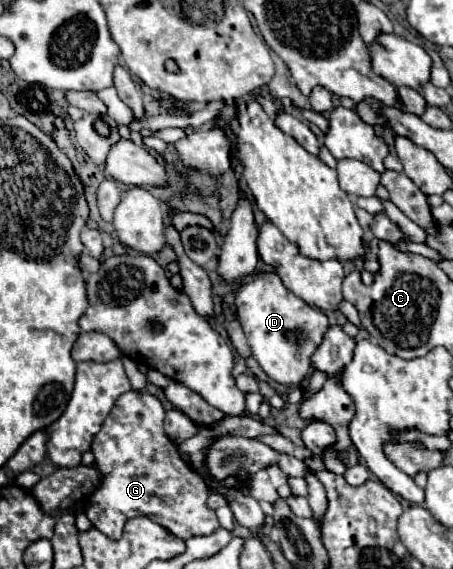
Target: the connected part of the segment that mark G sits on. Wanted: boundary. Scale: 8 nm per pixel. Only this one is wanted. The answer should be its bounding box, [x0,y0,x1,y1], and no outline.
[85,389,219,539]

